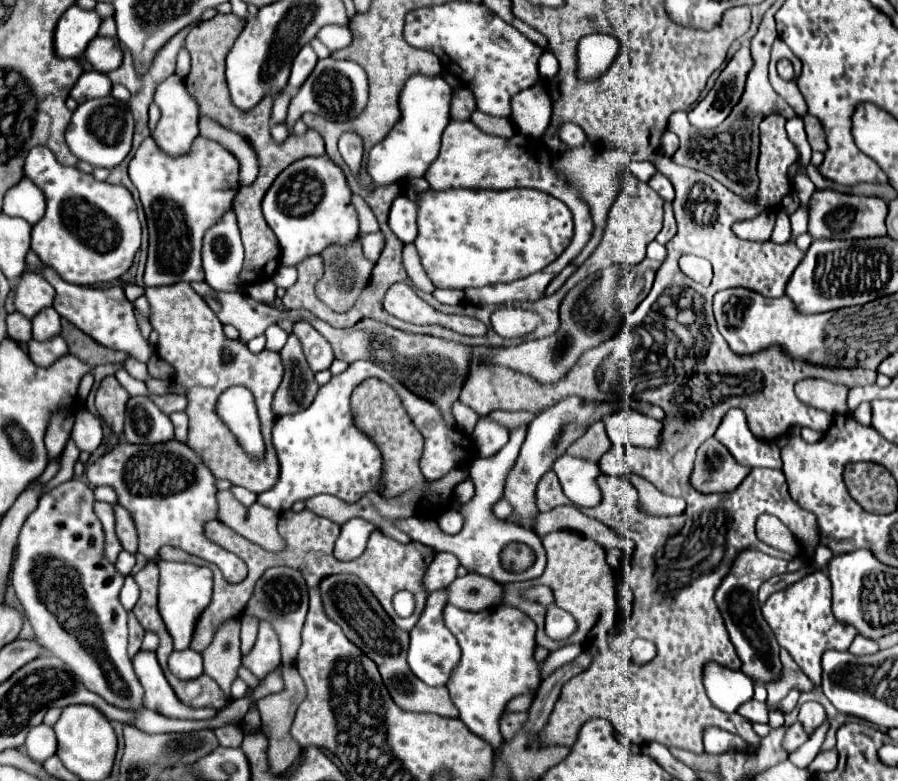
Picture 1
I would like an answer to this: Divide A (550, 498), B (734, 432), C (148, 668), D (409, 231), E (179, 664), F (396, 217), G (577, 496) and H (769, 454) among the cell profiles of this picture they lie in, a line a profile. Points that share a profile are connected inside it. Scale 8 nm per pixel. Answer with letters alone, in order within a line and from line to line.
A
B H
C
D F
E
G

